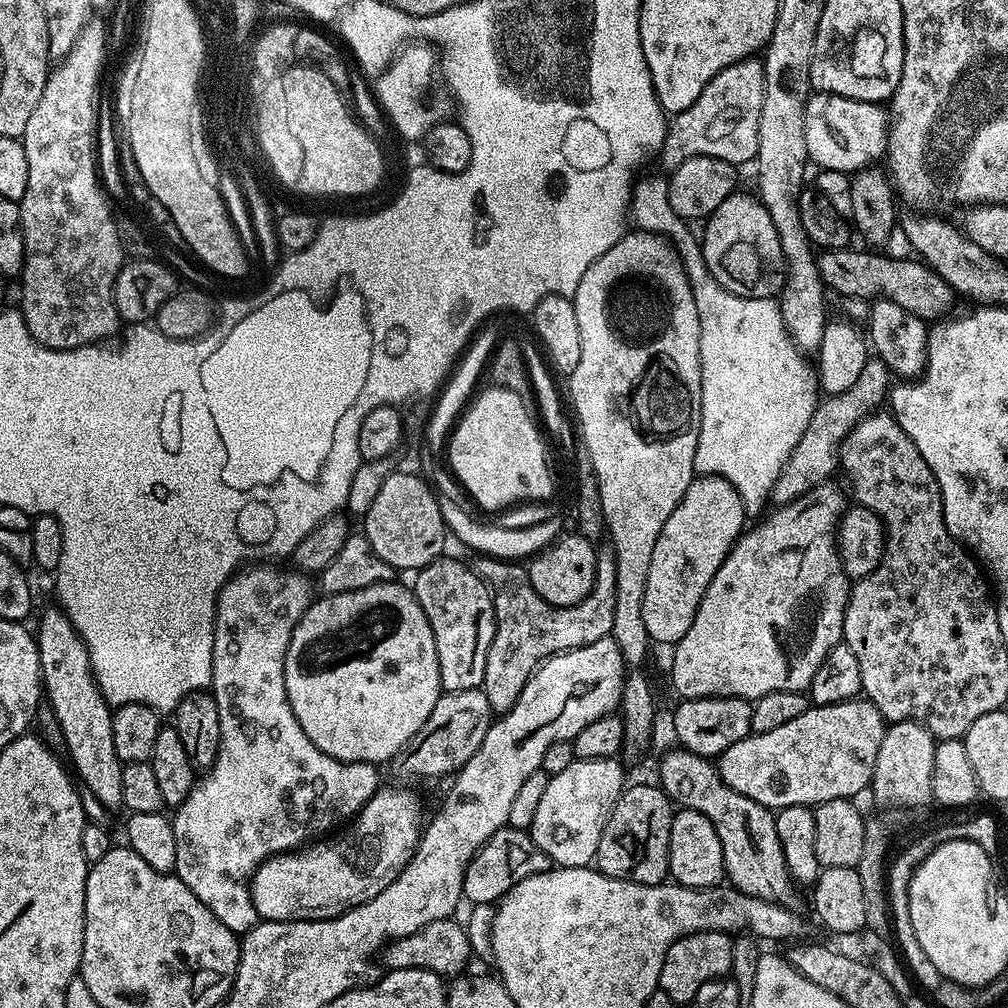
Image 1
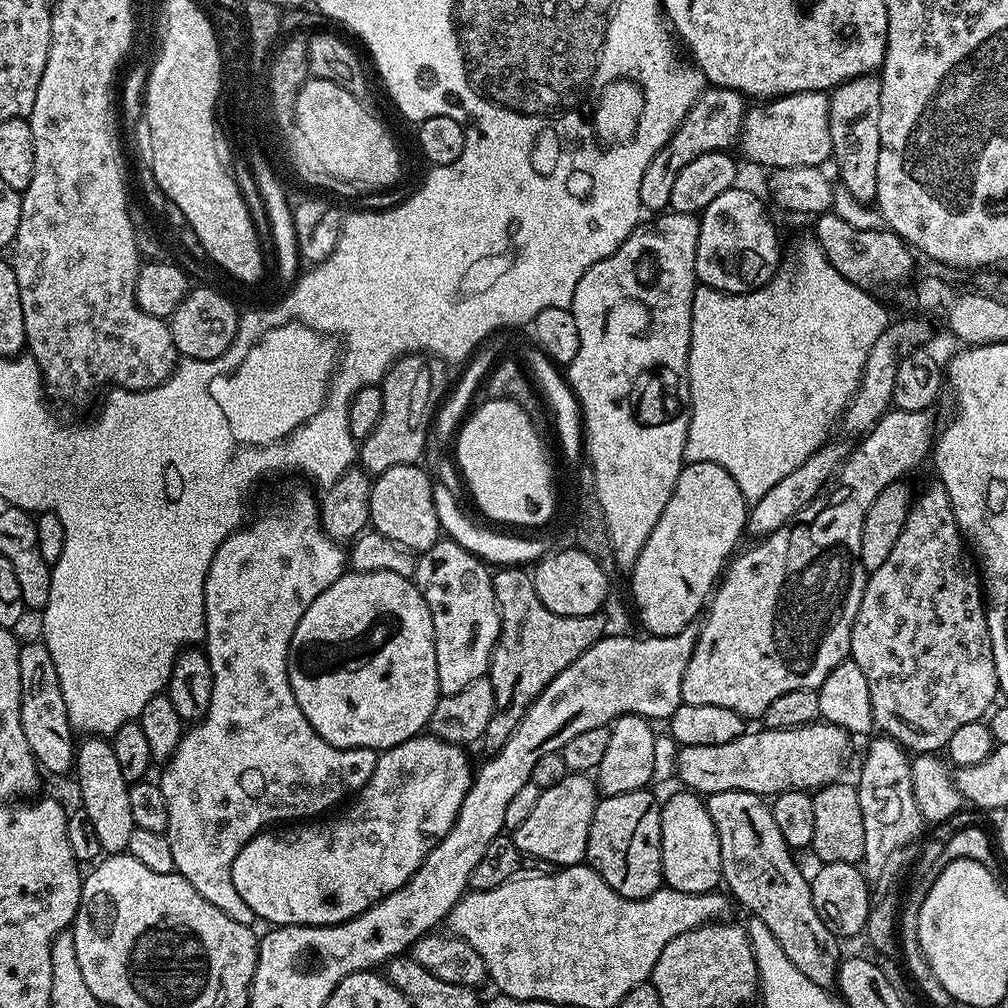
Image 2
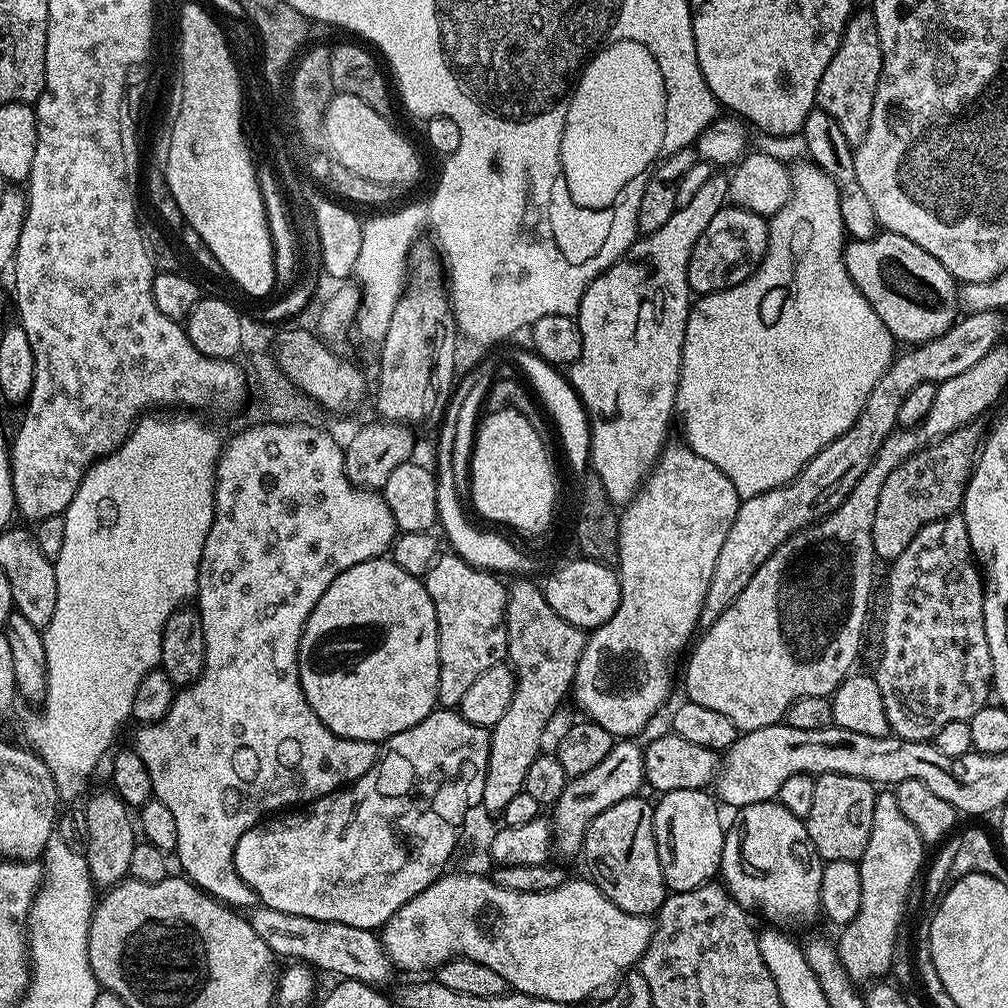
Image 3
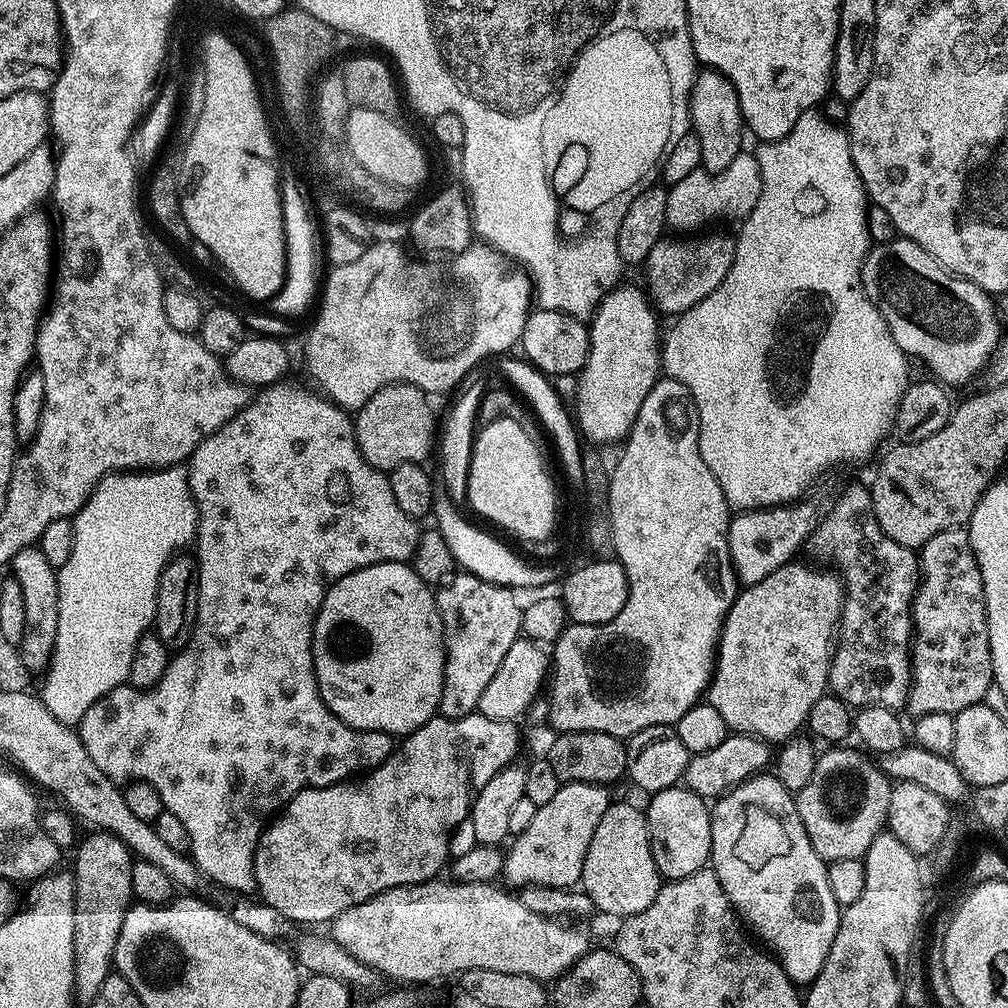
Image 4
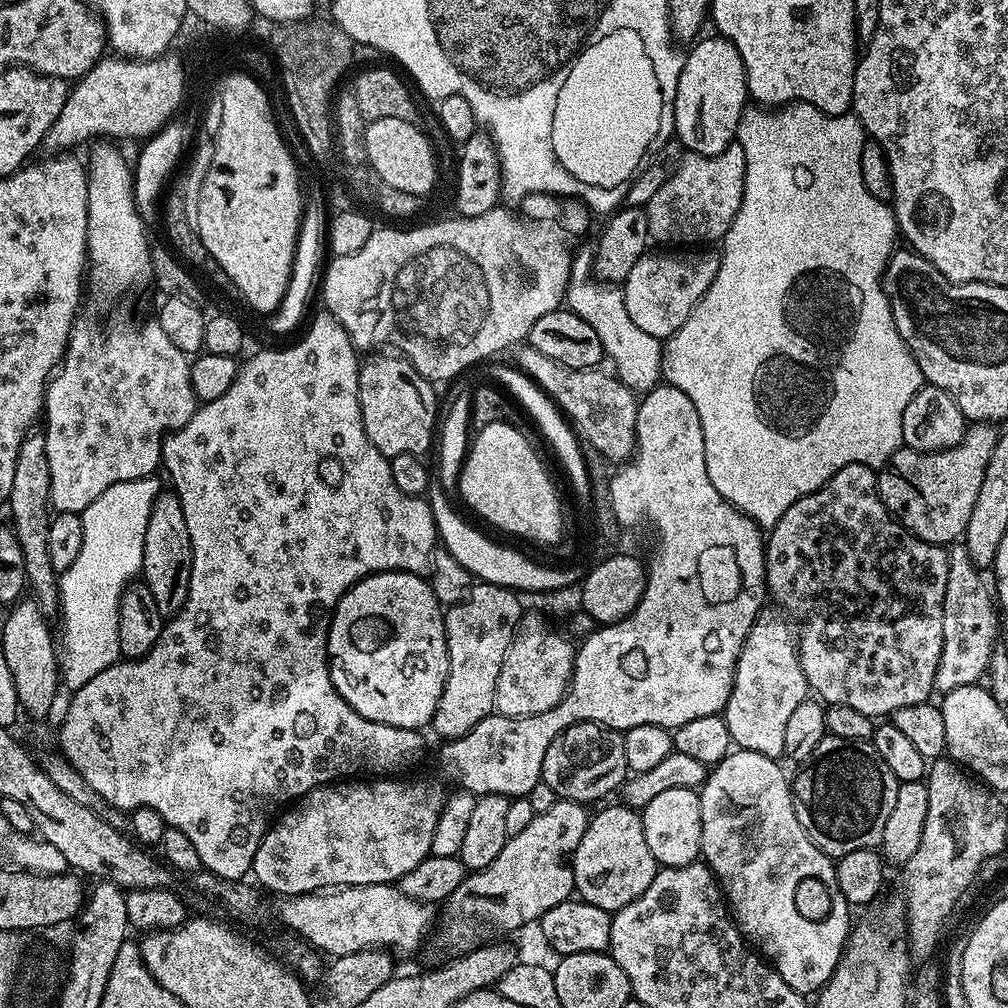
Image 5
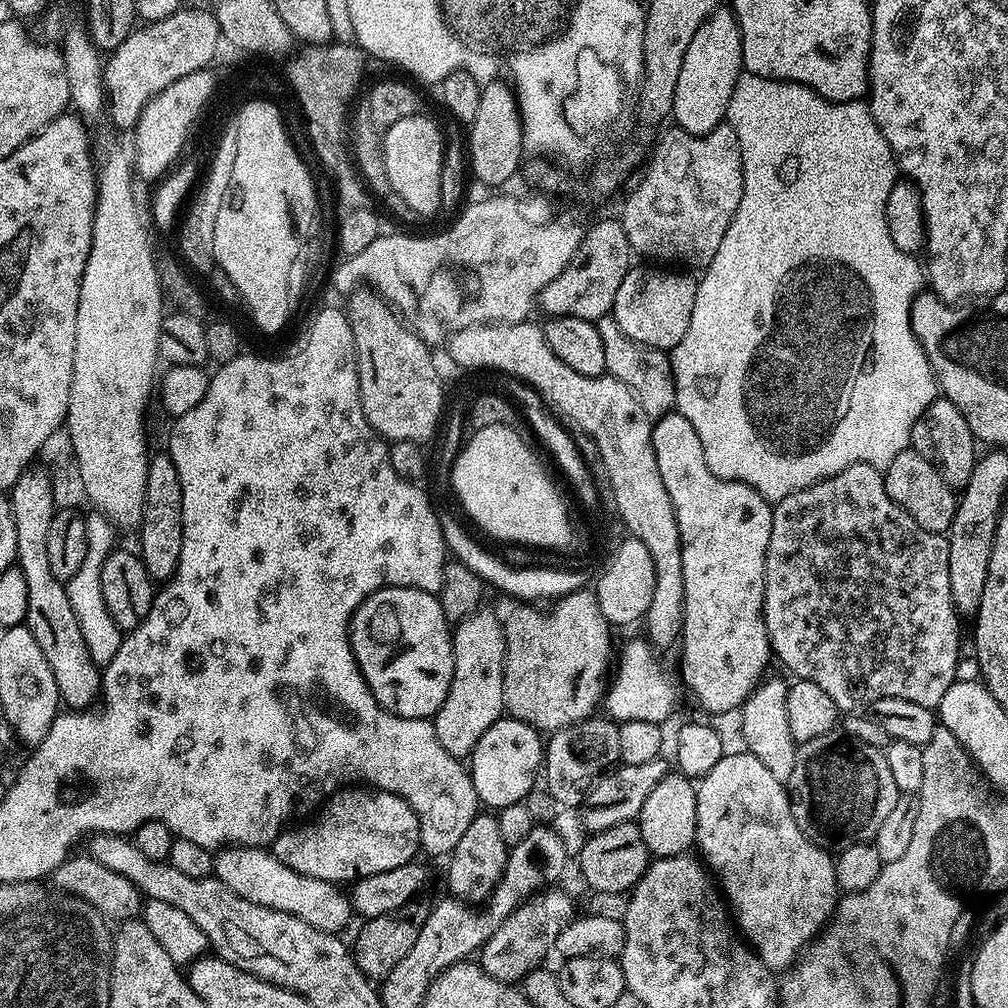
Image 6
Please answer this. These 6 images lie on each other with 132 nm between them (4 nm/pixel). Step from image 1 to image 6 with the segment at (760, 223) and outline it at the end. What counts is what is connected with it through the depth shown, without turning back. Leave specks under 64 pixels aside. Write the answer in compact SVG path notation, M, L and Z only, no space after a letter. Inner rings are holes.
M632 266L622 284L614 302L610 315L618 322L622 334L634 342L642 342L651 348L670 350L682 342L690 326L690 314L694 314L694 298L697 281L687 276L684 270L667 272L664 266L648 266L638 268Z

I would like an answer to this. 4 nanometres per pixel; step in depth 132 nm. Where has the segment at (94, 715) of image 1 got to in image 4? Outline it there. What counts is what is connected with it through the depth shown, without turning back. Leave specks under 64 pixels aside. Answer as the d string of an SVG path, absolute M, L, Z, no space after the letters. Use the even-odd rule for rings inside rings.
M89 831L89 836L75 845L76 865L70 868L72 879L76 881L74 898L74 986L75 999L87 1006L98 994L102 982L113 971L112 955L118 940L118 930L122 928L122 918L126 918L129 908L134 903L130 886L130 870L134 863L131 850L112 832Z

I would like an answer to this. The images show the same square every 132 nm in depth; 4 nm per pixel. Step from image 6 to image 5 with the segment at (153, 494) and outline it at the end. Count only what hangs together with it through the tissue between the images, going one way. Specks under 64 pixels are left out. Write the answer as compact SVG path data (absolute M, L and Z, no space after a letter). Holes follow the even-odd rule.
M161 491L154 502L154 510L150 512L150 522L146 524L146 546L142 558L142 582L150 590L150 595L158 605L158 614L165 618L177 616L186 602L186 594L190 594L190 570L192 569L192 547L190 546L190 530L186 530L186 514L182 514L182 502L175 491Z

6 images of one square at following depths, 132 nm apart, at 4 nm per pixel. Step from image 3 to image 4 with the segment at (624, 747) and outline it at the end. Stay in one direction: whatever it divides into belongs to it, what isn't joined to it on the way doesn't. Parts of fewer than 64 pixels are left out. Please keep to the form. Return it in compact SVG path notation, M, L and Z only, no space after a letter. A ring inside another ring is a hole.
M561 783L558 794L538 808L530 826L511 841L512 849L507 849L504 858L503 883L512 890L529 884L575 889L580 884L590 838L594 838L594 830L598 830L598 822L602 822L602 814L608 809L608 792L603 784Z

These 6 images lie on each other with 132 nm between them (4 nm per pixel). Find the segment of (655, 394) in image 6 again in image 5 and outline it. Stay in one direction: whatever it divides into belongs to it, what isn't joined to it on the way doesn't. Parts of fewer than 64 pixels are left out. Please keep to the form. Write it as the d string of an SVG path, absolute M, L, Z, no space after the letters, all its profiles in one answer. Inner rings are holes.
M577 251L572 257L572 277L568 279L566 297L567 311L578 314L582 322L588 323L594 334L598 334L598 342L602 342L604 355L616 369L615 375L636 394L651 392L662 380L662 358L664 346L662 341L654 338L654 334L645 334L638 330L626 314L626 298L623 287L615 283L601 282L593 278L593 253Z

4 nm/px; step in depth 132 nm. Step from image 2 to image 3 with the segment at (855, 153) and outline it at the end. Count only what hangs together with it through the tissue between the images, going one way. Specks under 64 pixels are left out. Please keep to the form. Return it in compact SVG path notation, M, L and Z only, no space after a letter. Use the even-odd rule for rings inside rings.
M853 11L842 34L842 42L834 58L830 58L830 66L822 70L822 82L818 82L816 91L816 107L838 122L839 129L850 145L858 145L862 138L866 138L866 130L870 126L870 110L874 110L874 90L878 90L881 74L882 46L876 20L871 11Z

